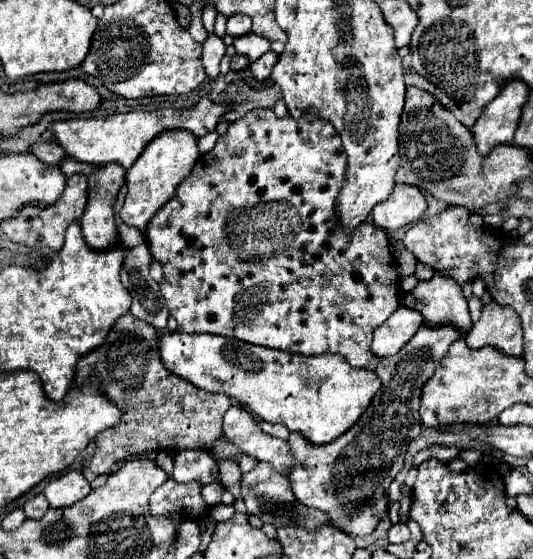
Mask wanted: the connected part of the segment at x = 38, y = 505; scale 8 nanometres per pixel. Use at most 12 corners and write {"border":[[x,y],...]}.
{"border":[[43,494],[29,498],[23,506],[25,516],[33,520],[47,512]]}

